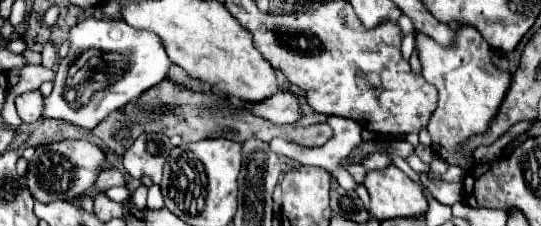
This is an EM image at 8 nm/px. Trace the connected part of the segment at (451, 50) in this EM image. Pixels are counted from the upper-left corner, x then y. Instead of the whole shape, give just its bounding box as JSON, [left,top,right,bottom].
[416,27,512,169]

